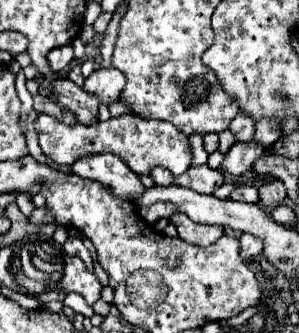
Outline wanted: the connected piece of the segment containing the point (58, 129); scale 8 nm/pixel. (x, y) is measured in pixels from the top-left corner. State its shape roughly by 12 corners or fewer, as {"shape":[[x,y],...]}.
{"shape":[[40,112],[44,156],[62,166],[112,152],[136,174],[192,164],[188,136],[124,114],[68,126]]}

